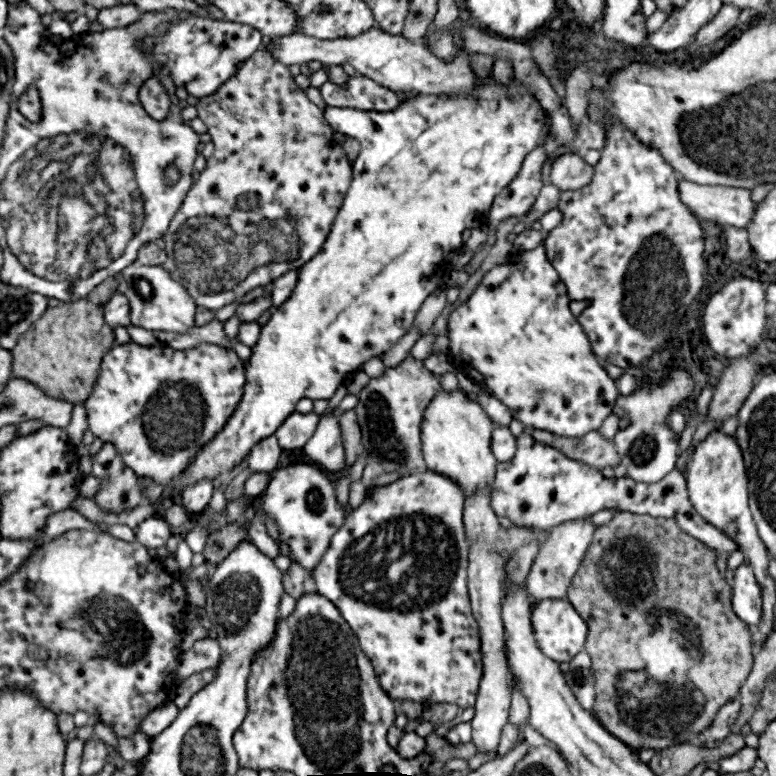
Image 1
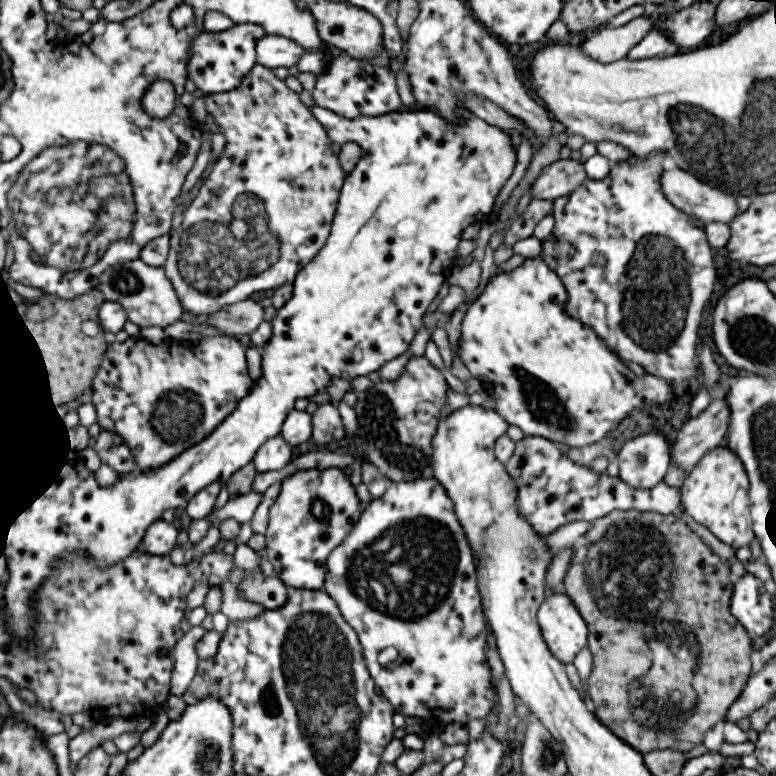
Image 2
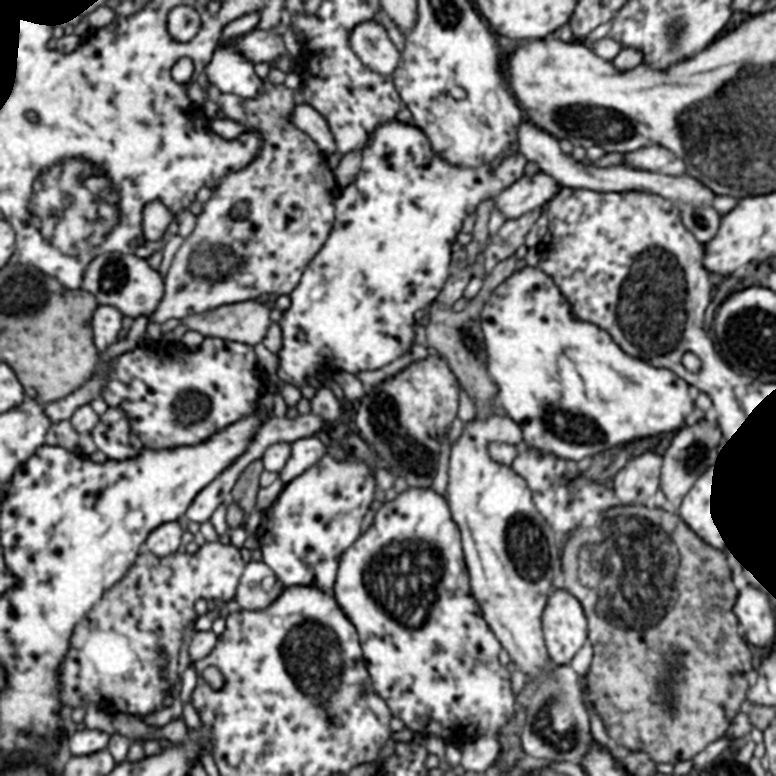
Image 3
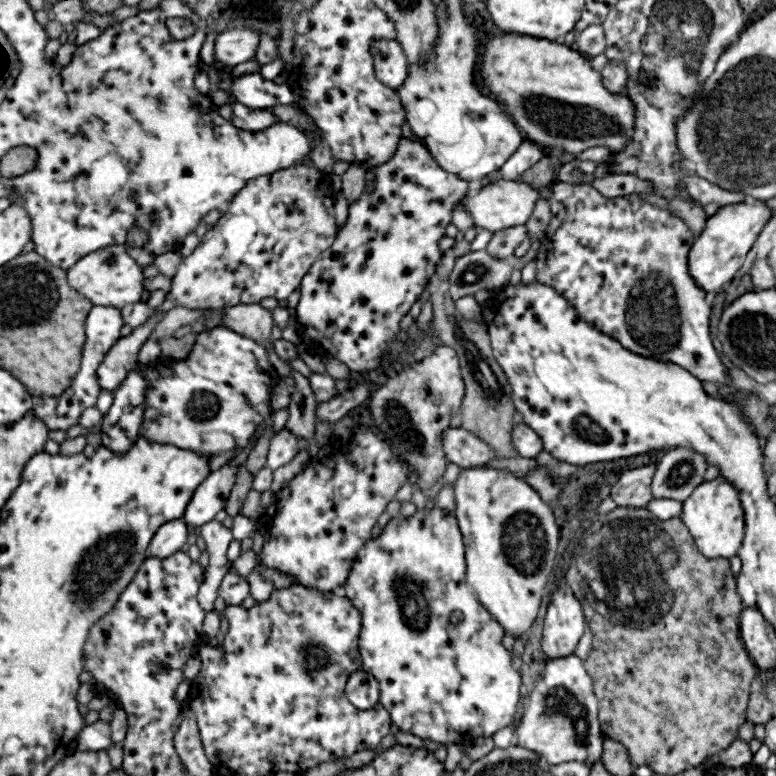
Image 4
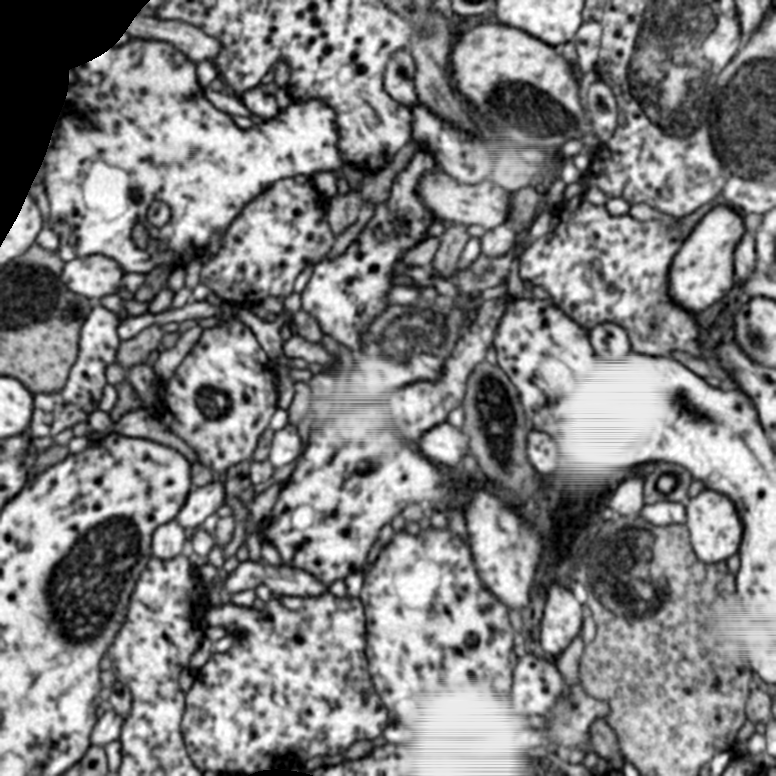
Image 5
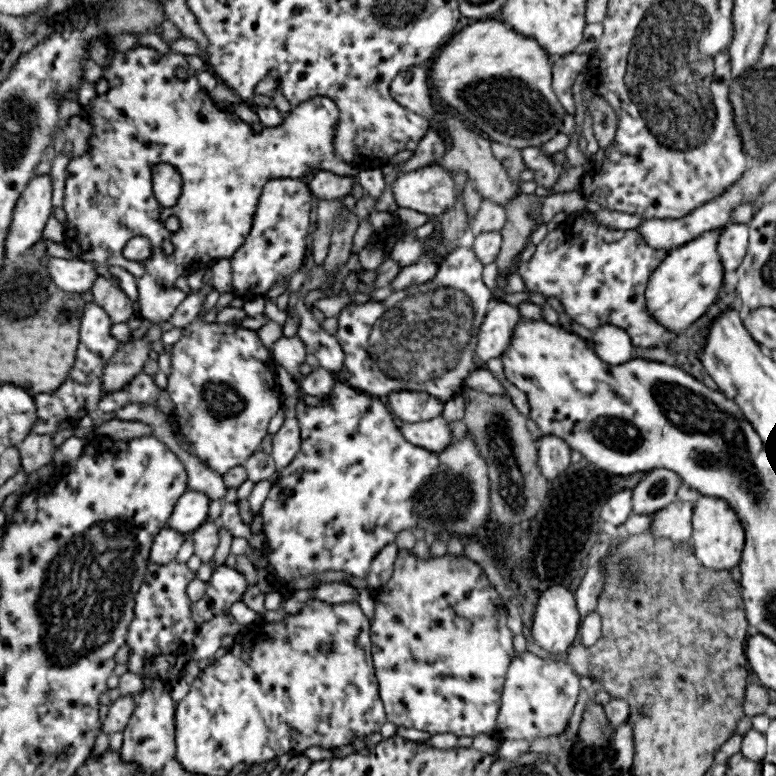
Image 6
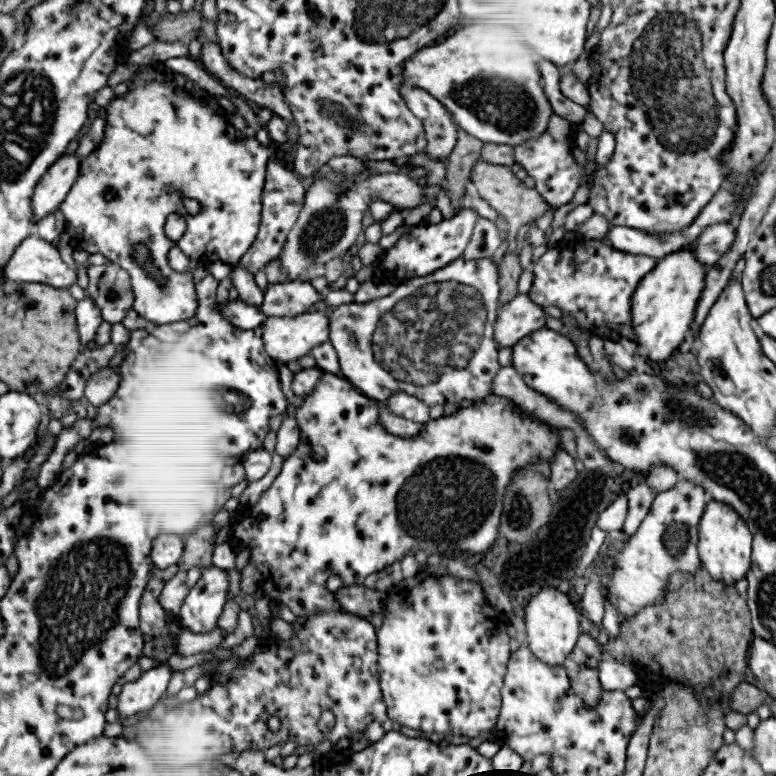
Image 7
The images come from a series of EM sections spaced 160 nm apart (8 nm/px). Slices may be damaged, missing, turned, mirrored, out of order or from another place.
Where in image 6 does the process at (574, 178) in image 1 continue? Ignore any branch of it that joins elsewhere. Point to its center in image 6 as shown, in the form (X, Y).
(430, 190)

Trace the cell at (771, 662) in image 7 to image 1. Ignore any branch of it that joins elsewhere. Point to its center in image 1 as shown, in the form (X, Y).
(746, 599)

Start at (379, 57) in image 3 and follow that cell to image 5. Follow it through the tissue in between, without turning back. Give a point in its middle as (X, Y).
(399, 73)

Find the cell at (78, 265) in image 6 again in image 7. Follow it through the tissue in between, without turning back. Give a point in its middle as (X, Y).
(36, 261)

